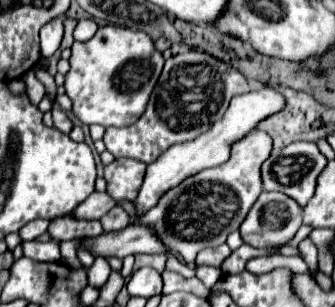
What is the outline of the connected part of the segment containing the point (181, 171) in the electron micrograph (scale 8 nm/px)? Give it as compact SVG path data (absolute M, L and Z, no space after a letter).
M252 90L248 94L236 96L230 102L228 112L224 114L224 120L218 120L216 126L212 126L204 136L184 142L184 144L176 144L172 148L168 148L168 152L164 152L164 156L160 156L160 160L152 162L146 170L146 178L144 184L138 192L136 198L136 210L146 212L148 208L152 208L152 204L156 204L156 200L160 198L160 192L166 192L168 188L174 188L176 184L180 184L180 180L194 176L196 172L204 170L204 168L212 168L218 166L222 162L228 160L230 156L230 144L236 142L238 138L246 136L250 130L254 130L254 126L264 120L266 116L280 112L280 108L284 108L284 96L280 96L276 90Z

